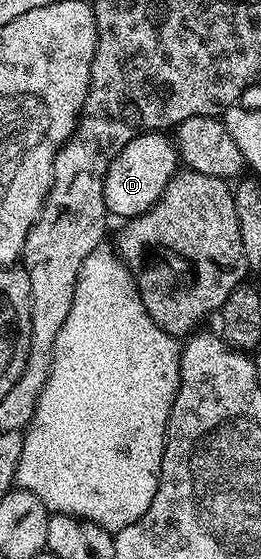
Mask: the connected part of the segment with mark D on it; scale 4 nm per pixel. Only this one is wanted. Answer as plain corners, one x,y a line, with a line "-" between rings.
145,130
133,137
111,162
105,175
103,194
105,210
110,217
132,218
141,216
163,194
167,182
179,170
177,146
157,130

